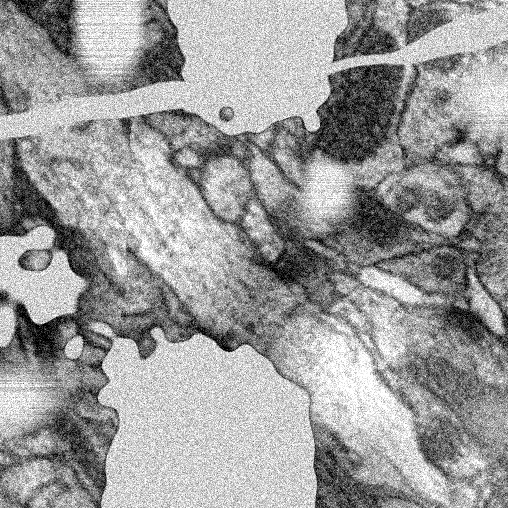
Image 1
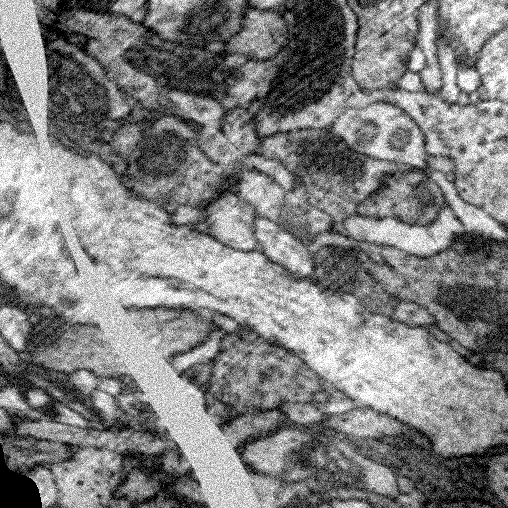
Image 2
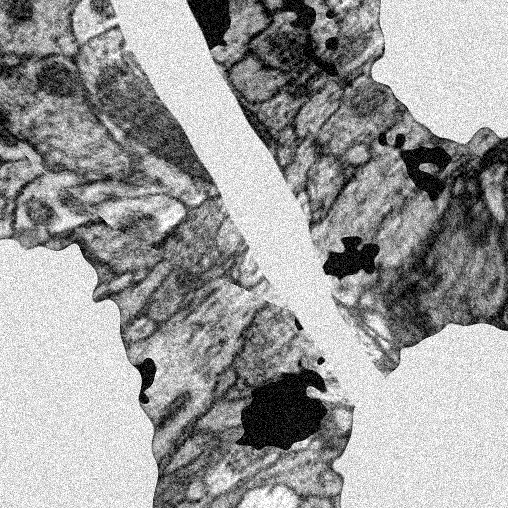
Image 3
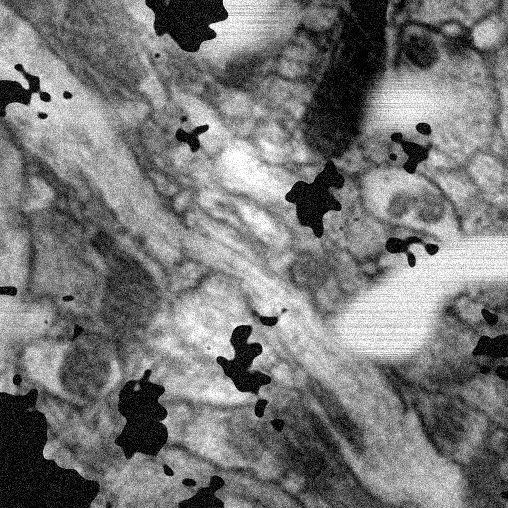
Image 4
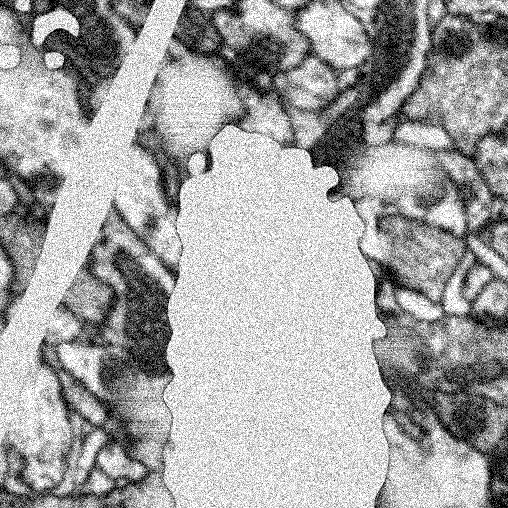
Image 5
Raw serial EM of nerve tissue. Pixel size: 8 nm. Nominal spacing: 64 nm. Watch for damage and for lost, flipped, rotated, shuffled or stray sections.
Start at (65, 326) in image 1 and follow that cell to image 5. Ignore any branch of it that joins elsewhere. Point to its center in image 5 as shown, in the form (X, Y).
(60, 323)

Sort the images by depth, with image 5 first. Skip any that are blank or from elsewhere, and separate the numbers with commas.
5, 4, 3, 2, 1

